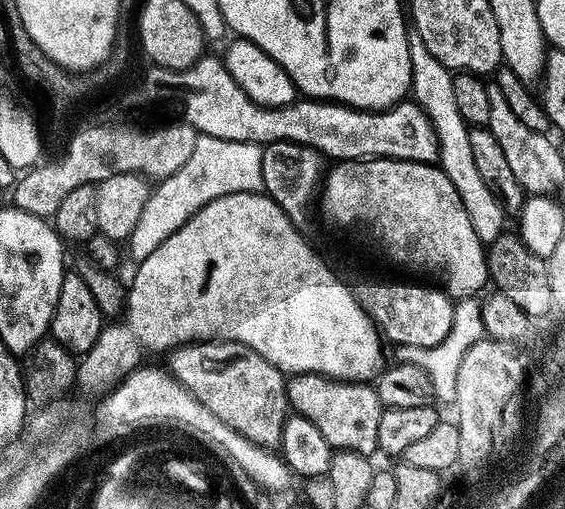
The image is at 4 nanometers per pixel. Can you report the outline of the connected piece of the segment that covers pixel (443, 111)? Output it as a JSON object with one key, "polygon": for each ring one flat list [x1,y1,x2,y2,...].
{"polygon":[[416,33,410,34,409,52,413,70,411,95,416,103,425,110,437,134,439,166,451,181,451,185,455,185,455,193,459,193,459,197,463,201,463,209,467,209,467,217,471,217,471,229,475,229,482,244,491,244,506,230,507,212,501,206,501,200,485,184,483,177,479,177,479,171,475,167,475,158,468,136,470,128,467,124,465,125,467,119,461,114,459,105,455,105,454,72,441,64,439,57,431,54,431,49,427,49,427,45,423,45,423,37,419,37]]}

